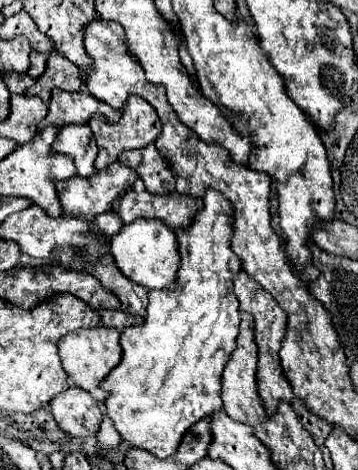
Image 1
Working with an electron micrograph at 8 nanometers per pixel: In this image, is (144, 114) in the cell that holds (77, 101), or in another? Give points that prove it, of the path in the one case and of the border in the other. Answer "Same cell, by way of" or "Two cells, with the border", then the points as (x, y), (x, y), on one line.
Two cells, with the border (88, 124), (88, 121), (94, 115), (103, 117), (107, 122), (110, 123), (118, 122), (118, 119), (121, 119), (122, 111)

